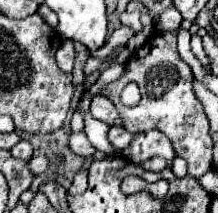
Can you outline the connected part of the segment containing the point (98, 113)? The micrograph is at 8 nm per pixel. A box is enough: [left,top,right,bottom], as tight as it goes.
[90,95,124,127]

